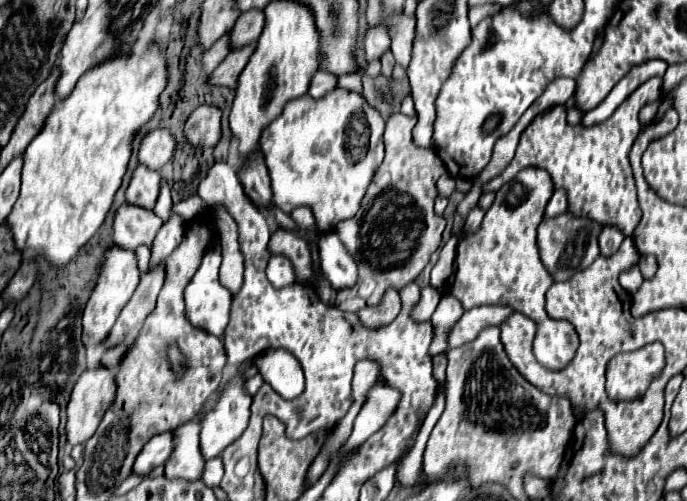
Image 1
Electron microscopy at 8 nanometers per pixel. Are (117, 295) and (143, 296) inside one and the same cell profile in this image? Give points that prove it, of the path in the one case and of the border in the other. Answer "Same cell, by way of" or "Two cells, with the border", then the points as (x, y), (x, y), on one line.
Two cells, with the border (102, 344), (111, 333), (121, 310), (123, 310), (125, 304), (127, 304), (133, 292), (135, 292), (142, 273)

